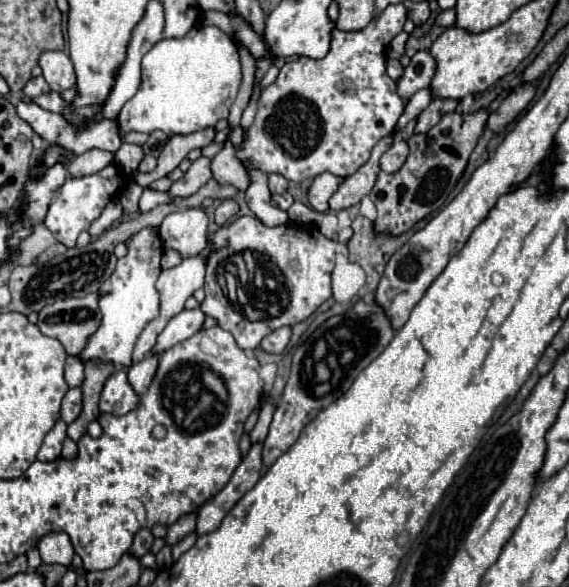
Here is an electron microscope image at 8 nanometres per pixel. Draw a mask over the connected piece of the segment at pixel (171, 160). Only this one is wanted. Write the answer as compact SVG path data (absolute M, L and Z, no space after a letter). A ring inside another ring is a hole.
M207 128L203 132L193 132L193 134L187 134L187 136L181 136L181 134L171 136L169 142L163 146L163 150L159 154L157 168L153 172L147 172L147 174L143 174L143 172L135 174L133 172L133 174L129 174L127 182L133 184L133 180L135 180L135 184L147 188L151 182L167 176L173 168L177 168L179 162L183 158L187 158L187 154L193 148L205 148L205 146L209 146L213 142L213 138L215 138L215 130L211 130L211 128Z

